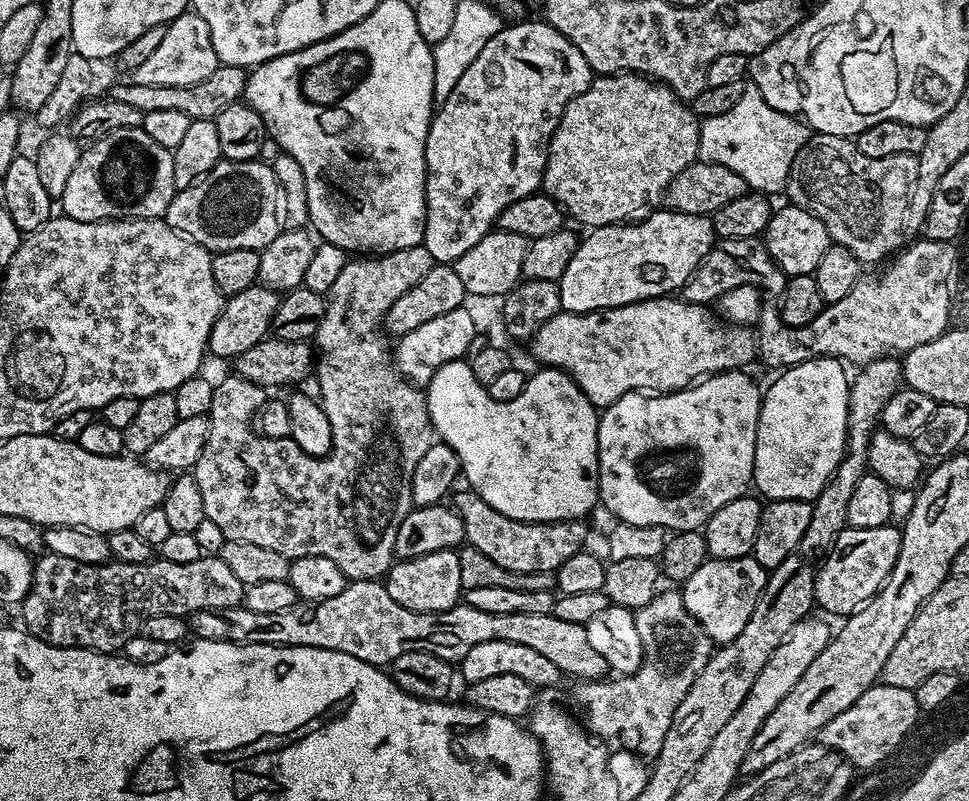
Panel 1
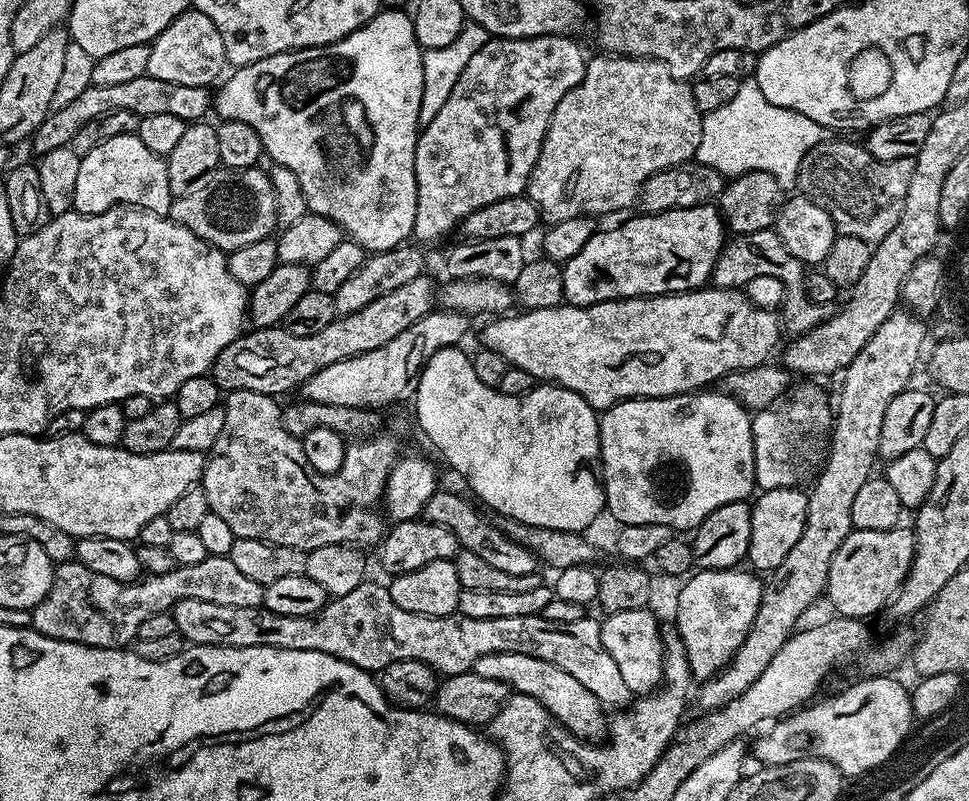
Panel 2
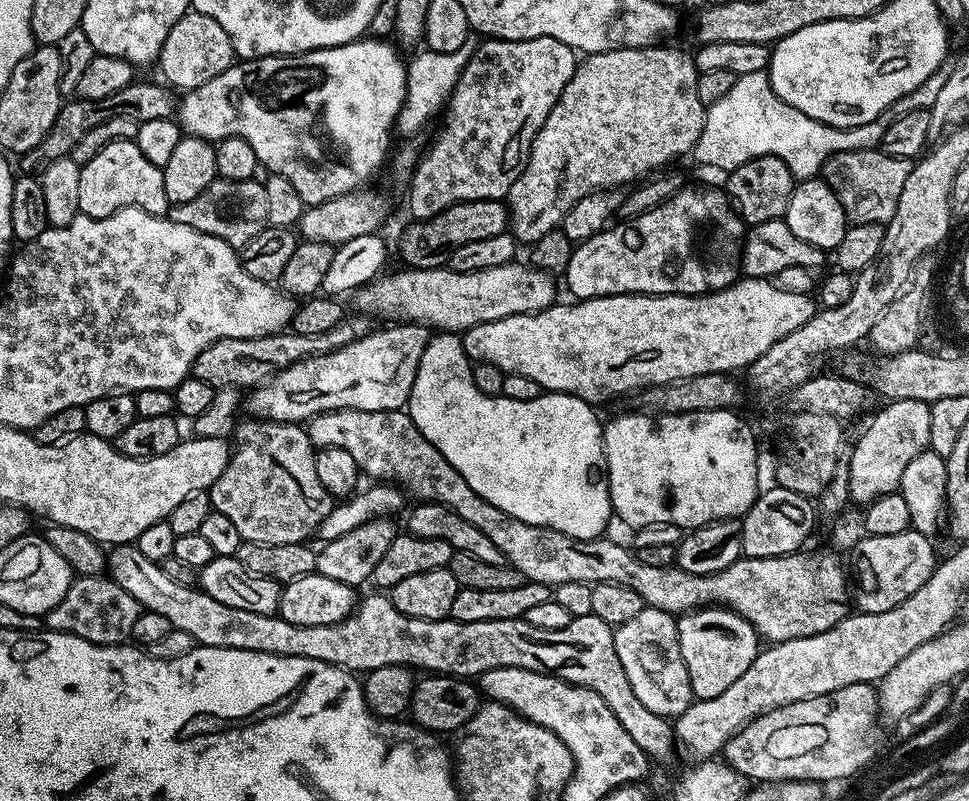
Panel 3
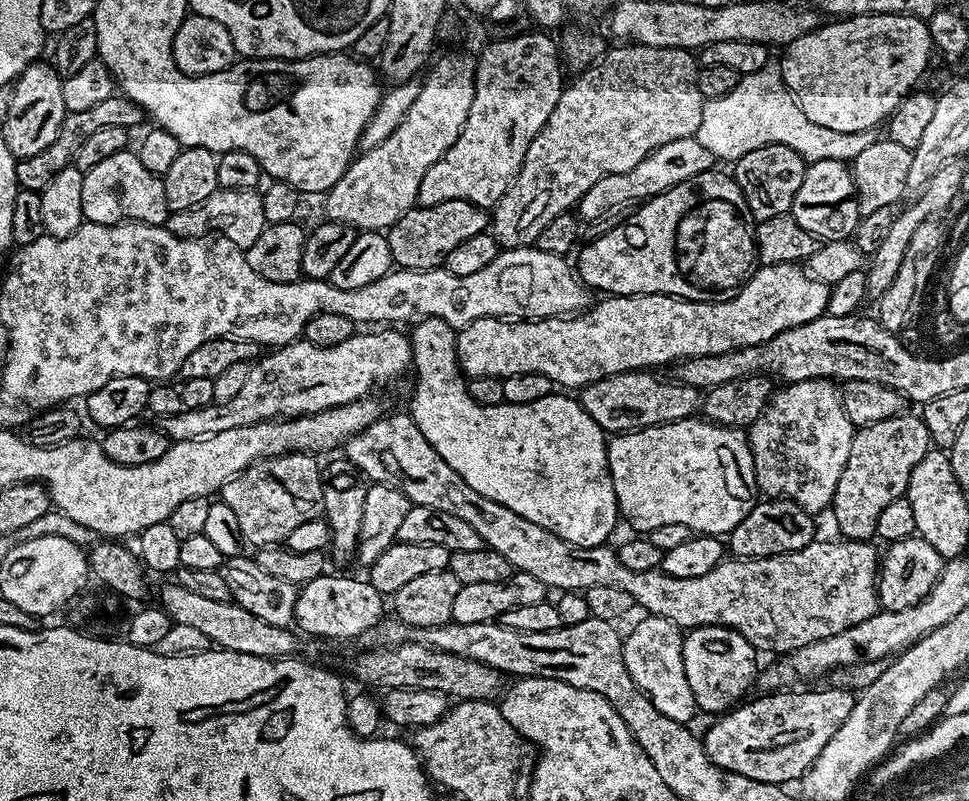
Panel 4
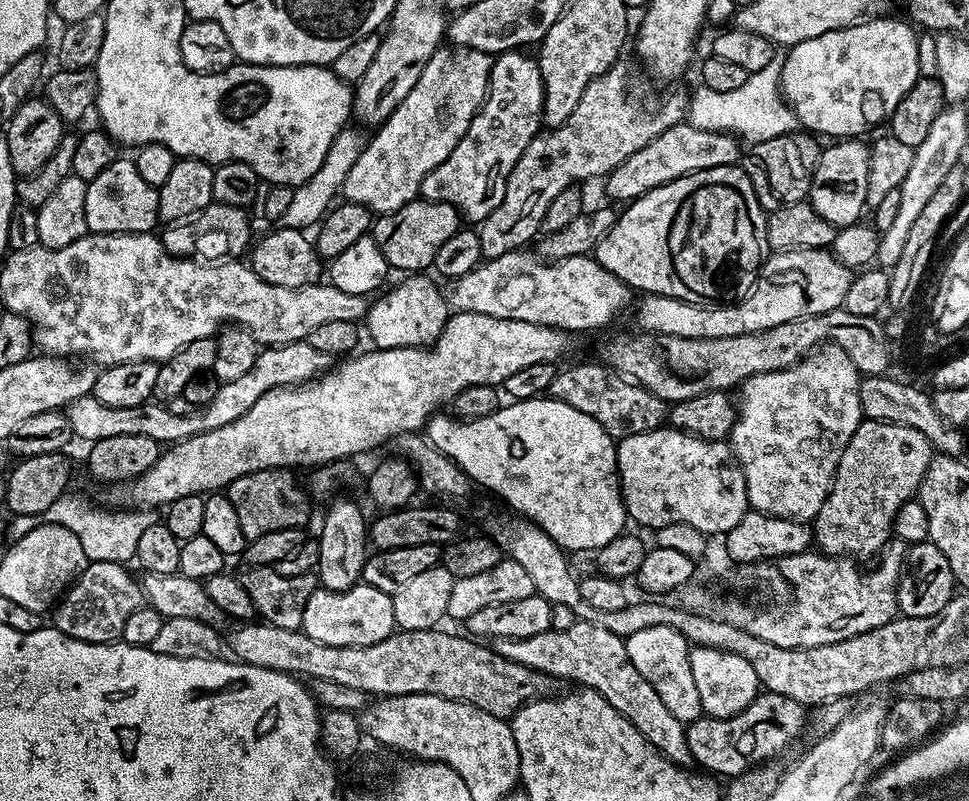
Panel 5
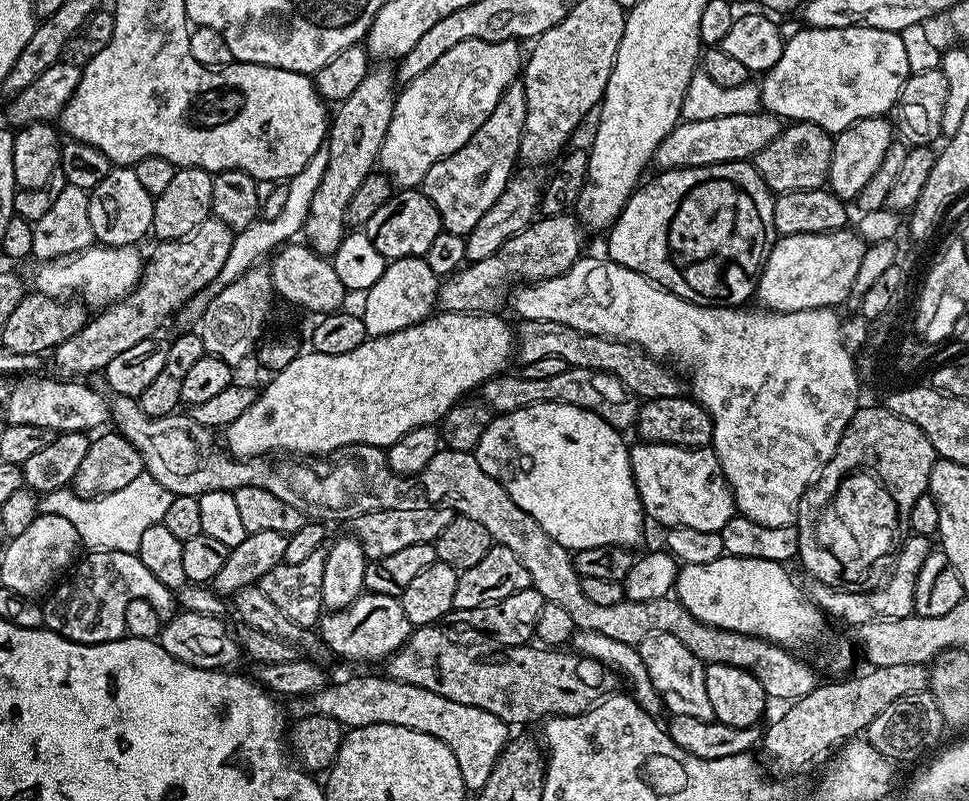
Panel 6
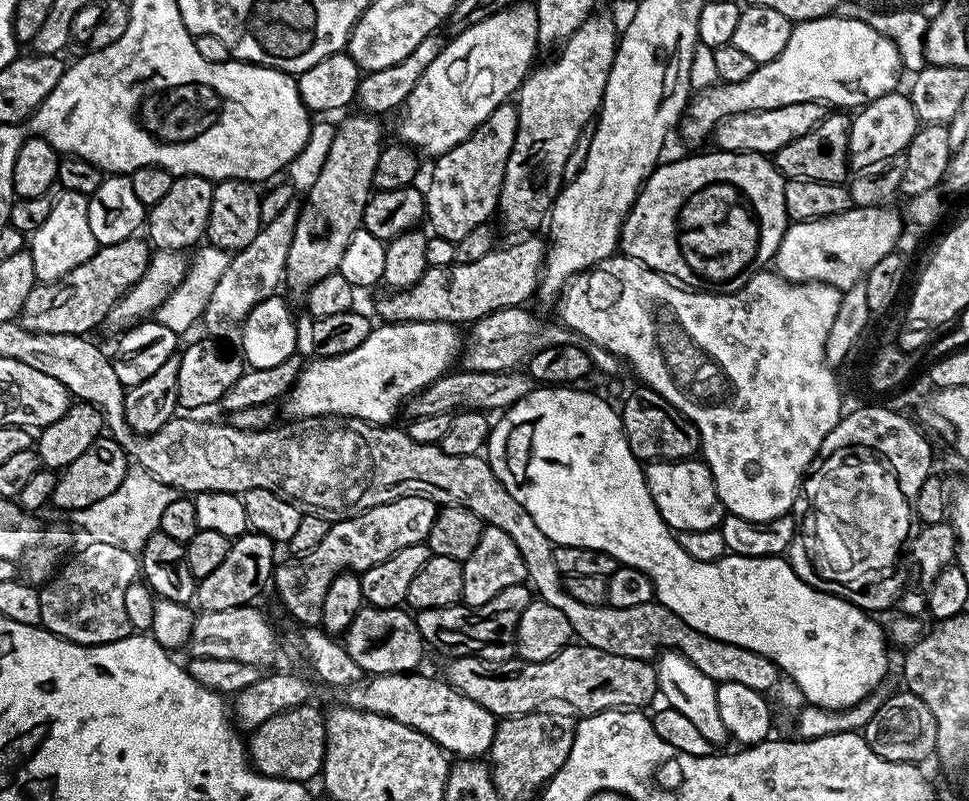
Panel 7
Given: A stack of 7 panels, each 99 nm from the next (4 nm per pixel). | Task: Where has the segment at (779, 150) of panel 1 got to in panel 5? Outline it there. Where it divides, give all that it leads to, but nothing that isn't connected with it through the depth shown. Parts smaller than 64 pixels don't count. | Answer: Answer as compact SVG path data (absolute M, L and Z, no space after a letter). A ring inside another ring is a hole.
M773 55L770 62L762 70L751 73L734 90L721 93L703 86L691 89L688 97L687 123L698 126L698 130L714 130L715 132L731 132L733 136L744 142L755 142L766 138L778 138L787 132L795 132L798 128L796 116L780 90L780 75L784 65L784 56Z

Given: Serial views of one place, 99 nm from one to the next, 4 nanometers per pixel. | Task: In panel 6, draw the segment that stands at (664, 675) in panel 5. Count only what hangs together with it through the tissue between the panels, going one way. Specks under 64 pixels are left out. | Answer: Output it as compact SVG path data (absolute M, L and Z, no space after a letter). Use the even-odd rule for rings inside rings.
M660 632L657 636L644 639L638 645L638 651L663 707L669 708L672 716L689 716L707 722L713 719L714 706L710 706L710 698L706 694L706 665L694 658L694 654L690 654L690 650L686 650L686 646L678 642L678 638L674 638L669 632Z

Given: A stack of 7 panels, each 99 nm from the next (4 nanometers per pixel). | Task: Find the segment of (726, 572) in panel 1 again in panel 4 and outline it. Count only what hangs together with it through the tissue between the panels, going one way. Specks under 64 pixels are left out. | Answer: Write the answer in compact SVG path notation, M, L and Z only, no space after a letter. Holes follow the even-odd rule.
M721 624L691 629L684 636L682 662L686 666L690 690L694 690L697 709L701 713L723 714L737 707L749 695L748 687L757 679L756 656L757 649L742 634L738 634L738 630Z

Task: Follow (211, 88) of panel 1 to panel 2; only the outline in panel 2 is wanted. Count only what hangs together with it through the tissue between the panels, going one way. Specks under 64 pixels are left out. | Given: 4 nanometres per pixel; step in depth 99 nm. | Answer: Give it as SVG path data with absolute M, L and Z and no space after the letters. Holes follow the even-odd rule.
M147 75L142 78L133 78L119 86L98 86L82 90L78 98L74 98L67 106L53 108L48 117L38 126L38 130L30 137L30 145L36 151L37 157L50 154L50 150L67 148L72 143L74 134L90 122L90 118L98 118L98 114L106 114L115 108L128 108L135 116L149 116L150 114L171 114L189 122L200 122L214 104L214 96L205 86L182 86L182 82L162 82L162 78Z

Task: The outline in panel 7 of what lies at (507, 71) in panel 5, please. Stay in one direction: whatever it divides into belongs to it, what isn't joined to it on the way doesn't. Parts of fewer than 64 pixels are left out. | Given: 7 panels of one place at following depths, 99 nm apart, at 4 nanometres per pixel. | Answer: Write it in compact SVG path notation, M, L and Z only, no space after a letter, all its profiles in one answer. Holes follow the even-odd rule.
M505 102L498 105L494 114L490 114L490 118L486 118L486 122L482 122L482 126L473 130L461 144L435 157L433 164L436 165L432 168L432 177L424 192L426 224L432 227L435 235L458 241L466 238L474 226L482 226L493 219L517 130L515 103Z

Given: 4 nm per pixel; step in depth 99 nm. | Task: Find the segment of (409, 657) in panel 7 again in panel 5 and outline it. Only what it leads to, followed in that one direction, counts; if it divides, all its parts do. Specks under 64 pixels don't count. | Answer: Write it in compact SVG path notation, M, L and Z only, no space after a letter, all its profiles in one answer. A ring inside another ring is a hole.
M363 582L345 592L317 587L306 602L300 628L326 646L374 646L397 631L391 595Z

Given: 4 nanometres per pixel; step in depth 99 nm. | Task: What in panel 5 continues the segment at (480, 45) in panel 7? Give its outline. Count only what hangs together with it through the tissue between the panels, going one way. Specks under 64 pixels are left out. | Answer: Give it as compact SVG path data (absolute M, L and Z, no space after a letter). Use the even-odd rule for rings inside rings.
M437 48L430 62L426 62L422 78L414 82L414 90L410 90L410 94L406 94L404 101L390 114L390 118L386 118L383 124L373 131L376 133L365 143L358 162L350 166L350 174L346 174L346 182L342 189L343 199L350 204L366 206L373 214L393 212L417 199L426 174L430 174L434 166L446 162L450 150L458 146L458 142L464 137L470 122L482 106L484 95L488 93L492 62L493 57L489 53L479 52L473 48Z

